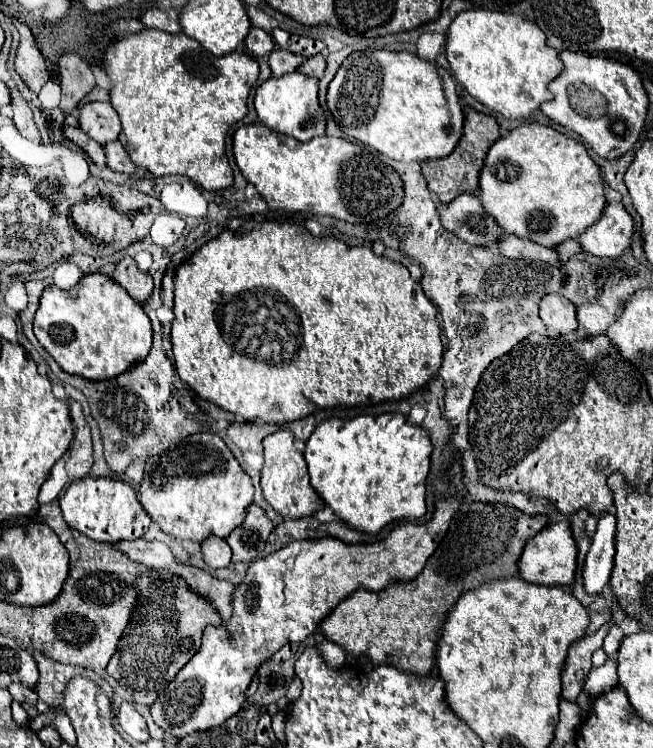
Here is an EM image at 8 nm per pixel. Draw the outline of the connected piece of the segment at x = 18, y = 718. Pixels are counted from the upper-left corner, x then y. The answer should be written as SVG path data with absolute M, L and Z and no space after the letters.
M13 701L13 719L15 719L17 725L23 725L25 729L29 729L29 721L31 721L31 717L27 715L27 711L25 711L17 701Z

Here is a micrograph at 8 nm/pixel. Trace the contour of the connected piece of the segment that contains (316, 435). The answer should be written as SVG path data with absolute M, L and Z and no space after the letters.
M401 413L379 417L327 419L317 425L305 445L305 461L311 487L333 513L349 527L363 533L379 533L395 519L419 519L425 515L425 479L433 445L419 425L409 425Z

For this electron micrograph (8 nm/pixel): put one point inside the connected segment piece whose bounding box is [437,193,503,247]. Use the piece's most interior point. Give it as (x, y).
(463, 216)

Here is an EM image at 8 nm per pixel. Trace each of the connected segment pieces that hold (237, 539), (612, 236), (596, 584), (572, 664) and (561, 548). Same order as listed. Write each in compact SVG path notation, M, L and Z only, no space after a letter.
M251 503L245 515L245 521L239 527L235 527L227 537L227 543L233 549L231 561L233 563L253 561L263 551L271 529L273 529L273 523L267 519L265 511L259 505Z
M607 203L601 219L595 221L583 235L579 235L579 245L583 251L597 257L619 257L629 249L633 233L633 219L621 203Z
M605 513L599 517L597 533L591 541L591 549L587 553L583 565L583 585L589 595L597 595L609 581L609 573L613 567L615 555L615 515Z
M605 623L597 633L585 635L569 647L569 655L565 659L565 667L561 673L563 699L575 701L577 695L581 693L581 687L583 687L583 683L589 675L589 669L591 669L591 655L595 649L599 649L603 645L607 629L609 629L609 625Z
M559 521L555 525L547 525L541 529L535 537L531 537L523 549L523 555L519 557L519 577L527 583L539 583L539 585L555 585L555 587L569 587L573 583L575 573L575 557L577 547L573 533L569 529L567 521Z

